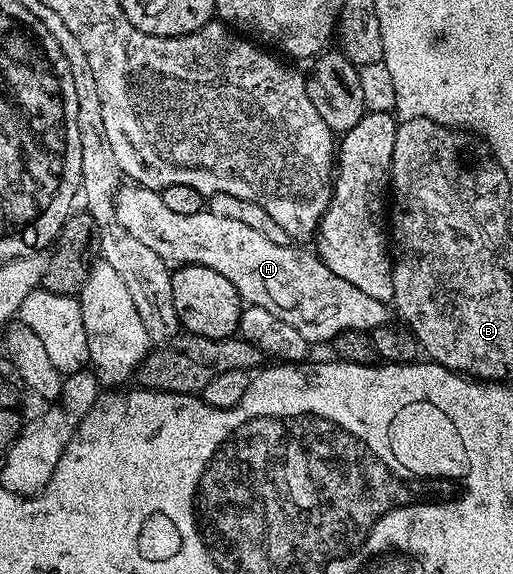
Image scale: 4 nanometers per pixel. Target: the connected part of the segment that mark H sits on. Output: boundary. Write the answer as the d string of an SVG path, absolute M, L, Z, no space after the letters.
M124 183L116 191L116 214L122 227L146 243L146 247L158 251L163 261L169 263L183 263L186 265L205 265L218 275L226 275L230 283L238 291L241 302L248 305L266 307L266 311L278 315L290 327L295 327L309 343L316 341L331 342L333 337L338 336L342 331L351 329L362 329L371 331L389 324L389 306L383 301L373 299L366 295L366 291L358 291L354 283L346 283L339 275L334 275L326 263L322 263L315 252L304 249L292 249L291 244L283 245L274 243L274 239L266 239L262 231L254 231L254 227L246 227L246 223L238 223L238 219L226 219L222 215L214 215L210 212L202 212L198 215L177 215L169 211L166 203L162 203L159 192L154 189L145 189L139 183Z

